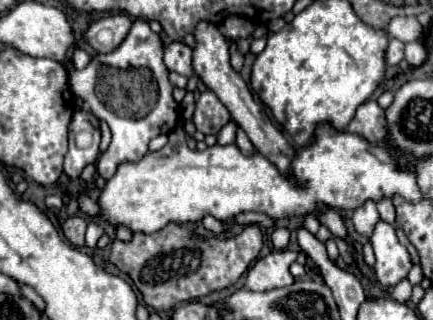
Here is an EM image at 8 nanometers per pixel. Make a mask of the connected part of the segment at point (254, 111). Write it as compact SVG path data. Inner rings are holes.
M200 22L196 28L196 48L194 48L194 72L200 76L200 80L220 98L220 102L228 108L232 120L242 126L250 138L250 142L262 152L272 164L278 166L280 172L288 172L288 166L294 158L294 148L288 144L288 140L282 136L282 132L268 120L262 104L254 102L252 92L248 90L242 76L230 66L230 52L228 52L228 40L218 32L214 24Z

